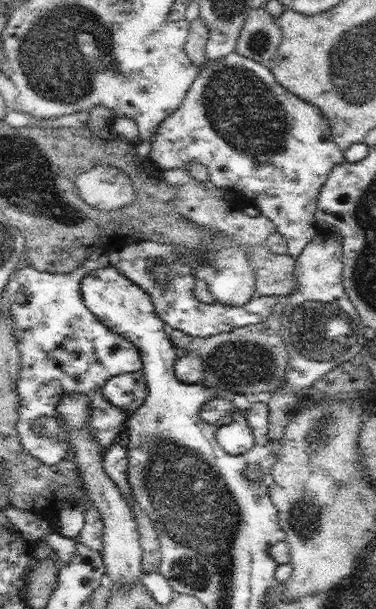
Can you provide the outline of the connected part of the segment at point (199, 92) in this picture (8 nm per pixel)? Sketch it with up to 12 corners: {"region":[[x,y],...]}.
{"region":[[206,60],[148,155],[207,167],[299,257],[345,162],[263,63]]}

